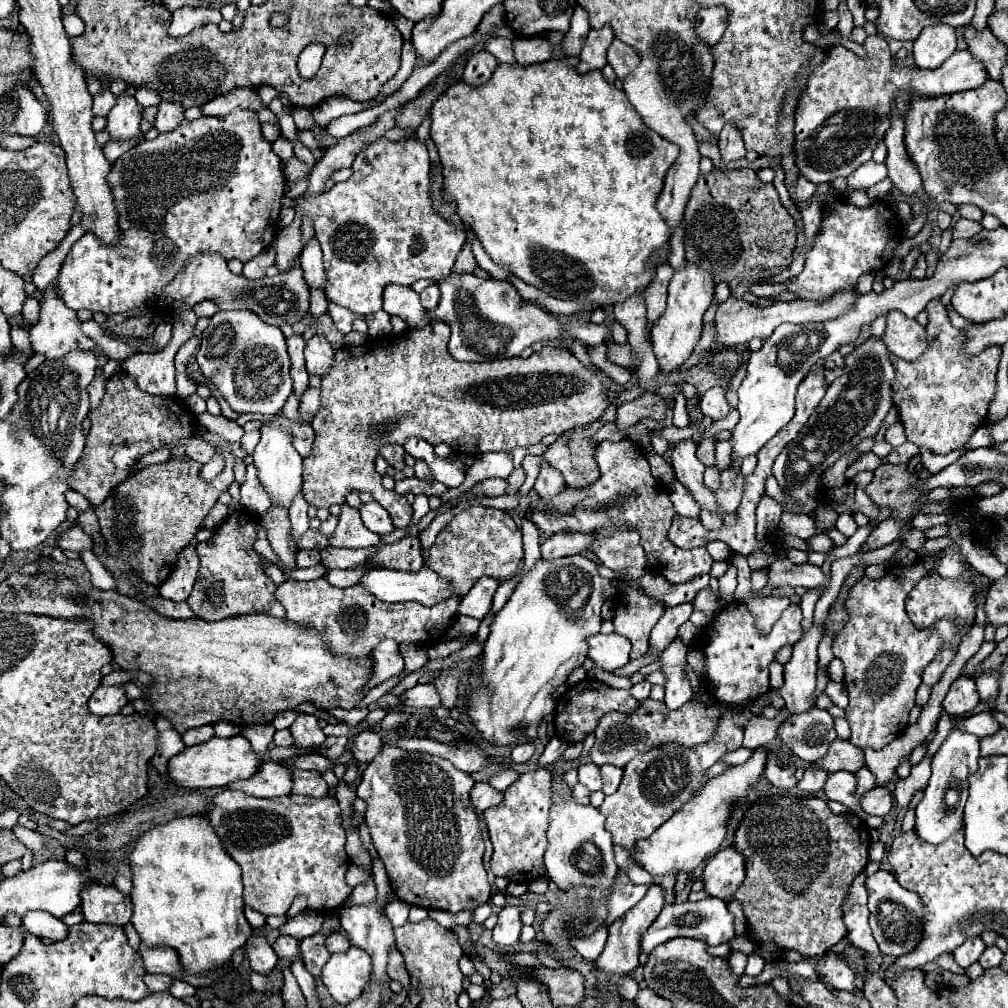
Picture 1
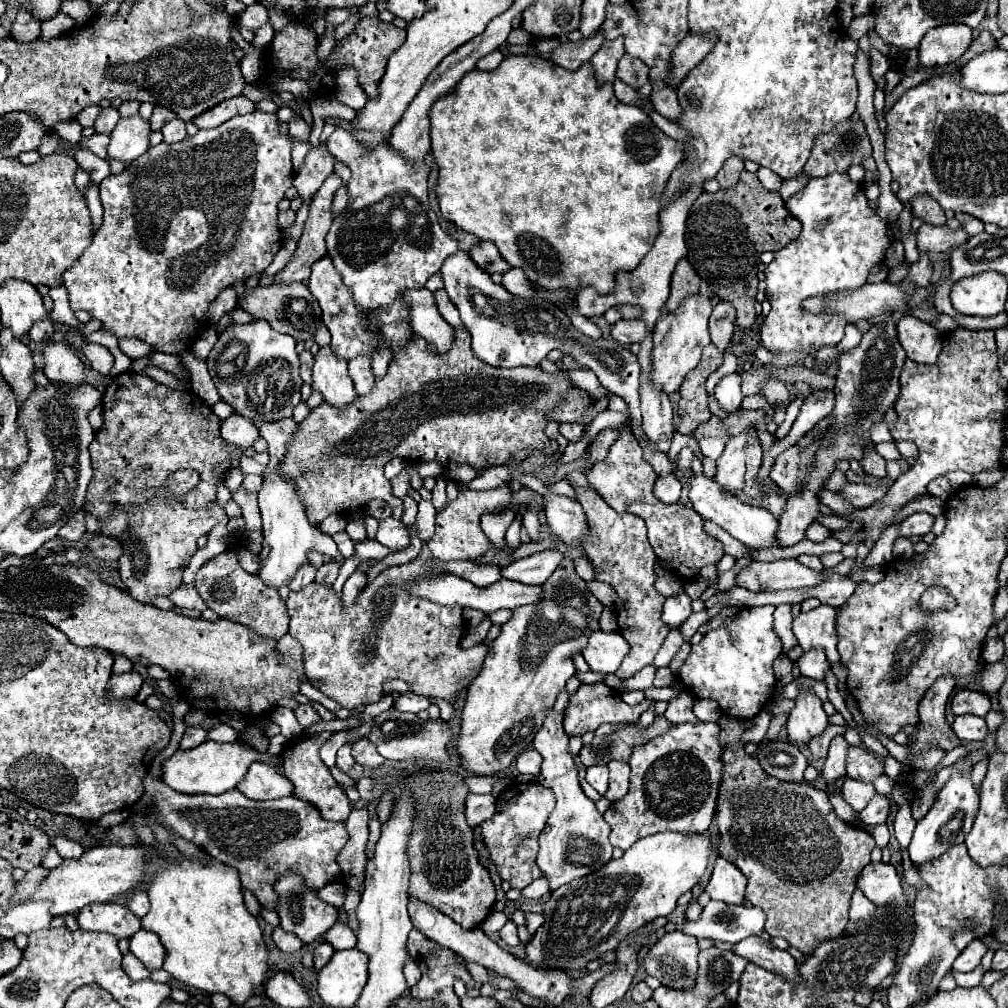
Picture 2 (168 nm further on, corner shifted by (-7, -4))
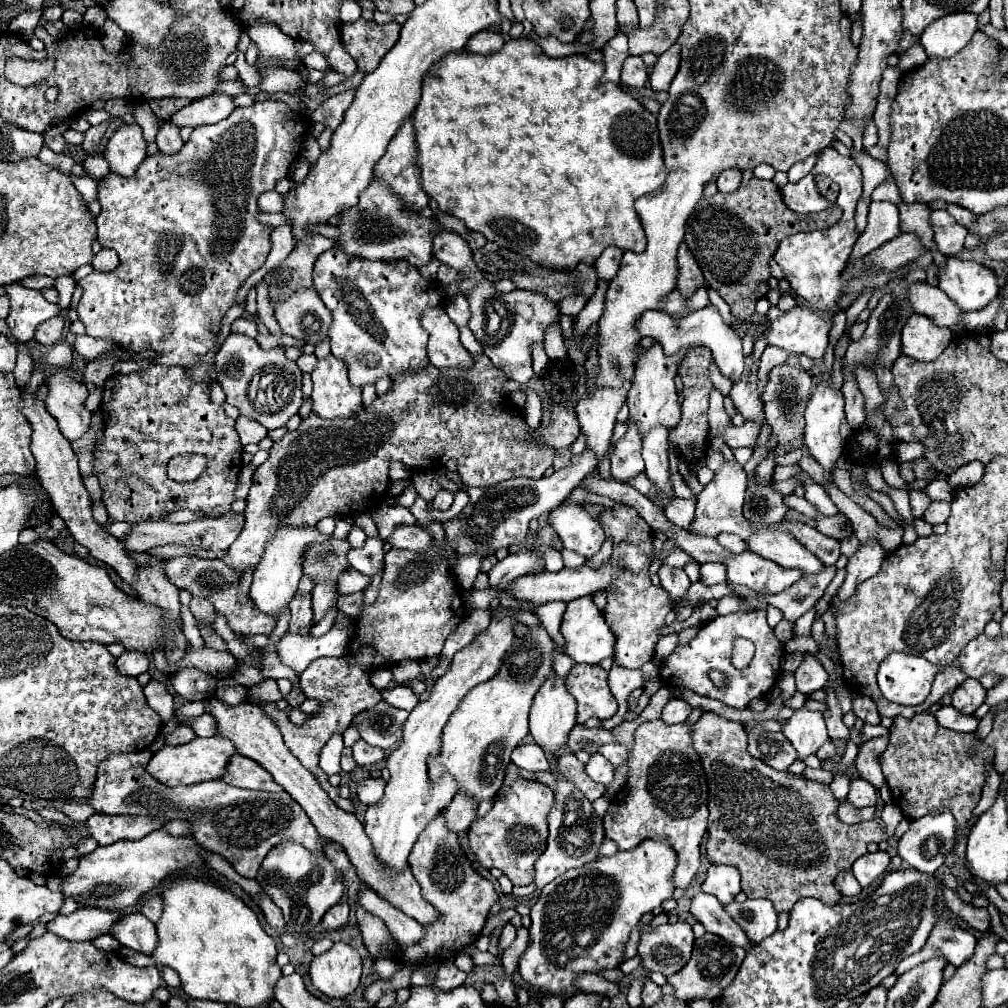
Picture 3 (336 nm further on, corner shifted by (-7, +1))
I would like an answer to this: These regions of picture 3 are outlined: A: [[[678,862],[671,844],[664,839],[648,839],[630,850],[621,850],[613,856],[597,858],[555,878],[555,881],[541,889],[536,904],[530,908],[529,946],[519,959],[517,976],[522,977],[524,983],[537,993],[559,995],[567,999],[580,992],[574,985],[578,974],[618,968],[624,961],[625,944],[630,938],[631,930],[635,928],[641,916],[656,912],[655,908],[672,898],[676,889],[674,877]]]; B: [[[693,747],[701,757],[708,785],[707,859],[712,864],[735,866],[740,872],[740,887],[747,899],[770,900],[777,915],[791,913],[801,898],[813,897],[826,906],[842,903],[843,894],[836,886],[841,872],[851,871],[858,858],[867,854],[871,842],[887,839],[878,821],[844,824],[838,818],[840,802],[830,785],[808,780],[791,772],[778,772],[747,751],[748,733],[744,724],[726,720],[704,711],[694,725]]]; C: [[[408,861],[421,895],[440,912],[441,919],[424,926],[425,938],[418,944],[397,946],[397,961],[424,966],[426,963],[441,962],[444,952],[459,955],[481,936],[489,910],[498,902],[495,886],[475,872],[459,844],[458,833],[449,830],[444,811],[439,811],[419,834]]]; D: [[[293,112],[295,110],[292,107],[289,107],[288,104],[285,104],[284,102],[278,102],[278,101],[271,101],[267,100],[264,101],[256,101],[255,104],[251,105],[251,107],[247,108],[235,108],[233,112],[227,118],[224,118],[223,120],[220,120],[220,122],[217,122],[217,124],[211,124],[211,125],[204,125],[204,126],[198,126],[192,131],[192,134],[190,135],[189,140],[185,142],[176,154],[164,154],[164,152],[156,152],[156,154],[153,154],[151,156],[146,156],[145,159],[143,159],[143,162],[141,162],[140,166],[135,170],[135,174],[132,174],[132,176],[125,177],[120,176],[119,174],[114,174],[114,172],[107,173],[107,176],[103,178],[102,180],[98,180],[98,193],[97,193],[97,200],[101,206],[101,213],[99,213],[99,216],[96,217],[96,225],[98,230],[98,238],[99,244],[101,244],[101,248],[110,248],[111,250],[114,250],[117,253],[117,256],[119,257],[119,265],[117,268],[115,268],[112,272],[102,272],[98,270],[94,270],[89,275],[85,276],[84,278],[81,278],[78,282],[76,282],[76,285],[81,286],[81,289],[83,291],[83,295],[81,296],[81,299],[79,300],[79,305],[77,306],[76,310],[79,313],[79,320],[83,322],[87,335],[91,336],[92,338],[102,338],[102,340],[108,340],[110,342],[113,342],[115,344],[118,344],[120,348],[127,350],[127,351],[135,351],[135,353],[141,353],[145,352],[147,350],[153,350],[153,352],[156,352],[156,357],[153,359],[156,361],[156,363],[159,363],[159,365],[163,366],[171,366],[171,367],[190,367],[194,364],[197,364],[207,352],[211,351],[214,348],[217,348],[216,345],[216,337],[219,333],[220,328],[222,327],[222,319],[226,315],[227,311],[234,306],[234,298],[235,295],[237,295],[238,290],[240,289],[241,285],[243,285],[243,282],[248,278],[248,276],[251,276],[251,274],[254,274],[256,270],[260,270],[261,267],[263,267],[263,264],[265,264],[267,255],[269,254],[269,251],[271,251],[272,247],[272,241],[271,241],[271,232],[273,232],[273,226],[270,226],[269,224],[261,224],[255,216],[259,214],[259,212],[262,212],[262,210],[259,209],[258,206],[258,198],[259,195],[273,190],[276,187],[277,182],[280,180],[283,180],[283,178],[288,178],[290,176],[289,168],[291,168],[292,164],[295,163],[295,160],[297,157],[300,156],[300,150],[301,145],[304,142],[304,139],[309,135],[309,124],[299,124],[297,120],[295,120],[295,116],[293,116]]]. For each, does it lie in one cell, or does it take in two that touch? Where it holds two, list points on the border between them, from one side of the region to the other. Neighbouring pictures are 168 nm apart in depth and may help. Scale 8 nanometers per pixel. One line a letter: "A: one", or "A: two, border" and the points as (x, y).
A: one
B: one
C: one
D: one

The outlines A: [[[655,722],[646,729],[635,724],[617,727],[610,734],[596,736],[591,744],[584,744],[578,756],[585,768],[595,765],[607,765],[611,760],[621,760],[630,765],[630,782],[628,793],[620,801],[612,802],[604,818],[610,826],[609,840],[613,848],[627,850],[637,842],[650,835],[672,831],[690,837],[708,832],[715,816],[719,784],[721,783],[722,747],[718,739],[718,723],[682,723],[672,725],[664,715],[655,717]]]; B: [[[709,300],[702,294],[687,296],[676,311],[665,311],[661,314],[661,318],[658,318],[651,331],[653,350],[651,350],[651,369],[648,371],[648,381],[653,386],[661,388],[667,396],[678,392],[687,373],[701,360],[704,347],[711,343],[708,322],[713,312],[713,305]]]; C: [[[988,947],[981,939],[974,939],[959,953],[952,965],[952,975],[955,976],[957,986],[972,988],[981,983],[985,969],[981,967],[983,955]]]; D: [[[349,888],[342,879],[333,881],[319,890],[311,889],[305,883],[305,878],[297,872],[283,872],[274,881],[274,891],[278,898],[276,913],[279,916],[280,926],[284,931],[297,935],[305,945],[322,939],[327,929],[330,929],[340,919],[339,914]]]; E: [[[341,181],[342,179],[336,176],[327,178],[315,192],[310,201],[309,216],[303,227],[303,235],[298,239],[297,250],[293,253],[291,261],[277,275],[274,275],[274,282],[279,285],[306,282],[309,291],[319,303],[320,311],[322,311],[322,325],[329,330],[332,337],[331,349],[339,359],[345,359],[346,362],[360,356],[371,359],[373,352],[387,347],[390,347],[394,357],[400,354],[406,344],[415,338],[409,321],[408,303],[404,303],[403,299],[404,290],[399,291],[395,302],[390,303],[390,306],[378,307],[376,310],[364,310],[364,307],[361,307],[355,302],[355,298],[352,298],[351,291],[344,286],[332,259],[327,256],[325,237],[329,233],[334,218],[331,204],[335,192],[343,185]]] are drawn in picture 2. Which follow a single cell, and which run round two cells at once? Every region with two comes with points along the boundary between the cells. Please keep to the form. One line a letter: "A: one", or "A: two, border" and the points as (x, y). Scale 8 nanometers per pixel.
A: two, border (672, 726), (640, 744), (632, 752), (628, 762)
B: one
C: two, border (979, 965), (972, 970), (964, 972), (952, 970)
D: two, border (318, 890), (317, 895), (332, 904), (339, 911)
E: two, border (326, 256), (319, 258), (311, 266), (307, 282)

